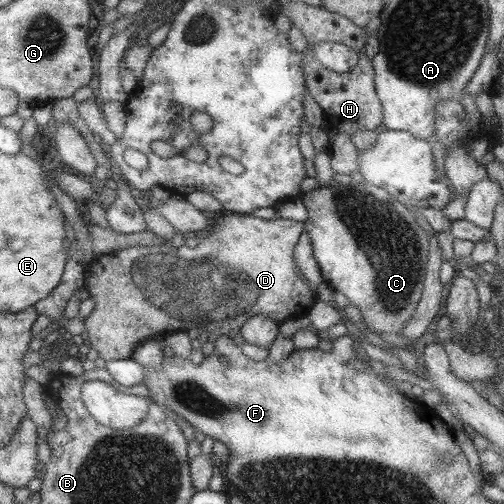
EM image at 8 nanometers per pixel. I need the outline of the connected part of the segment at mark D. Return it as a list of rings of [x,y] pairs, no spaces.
[[[223,212],[223,214],[211,214],[211,226],[203,233],[200,233],[200,240],[197,246],[181,246],[173,248],[167,245],[161,246],[129,246],[122,250],[111,252],[110,254],[102,253],[96,256],[85,266],[85,276],[83,276],[83,284],[87,290],[88,296],[95,301],[93,311],[89,316],[83,318],[85,332],[87,333],[90,342],[90,348],[97,351],[97,356],[104,361],[111,359],[121,360],[129,359],[135,346],[140,345],[143,341],[148,340],[148,336],[165,336],[171,331],[187,331],[191,328],[203,328],[207,335],[206,341],[202,344],[202,352],[207,355],[211,354],[215,347],[213,342],[217,336],[228,336],[233,338],[239,334],[239,329],[243,327],[245,320],[263,314],[266,318],[274,321],[277,324],[285,321],[297,320],[302,316],[308,316],[308,313],[316,301],[316,292],[312,286],[308,284],[299,272],[299,267],[295,263],[293,250],[295,244],[299,241],[300,235],[303,232],[304,222],[295,222],[295,220],[284,220],[277,217],[274,220],[262,220],[252,215],[241,215],[237,213]]]

